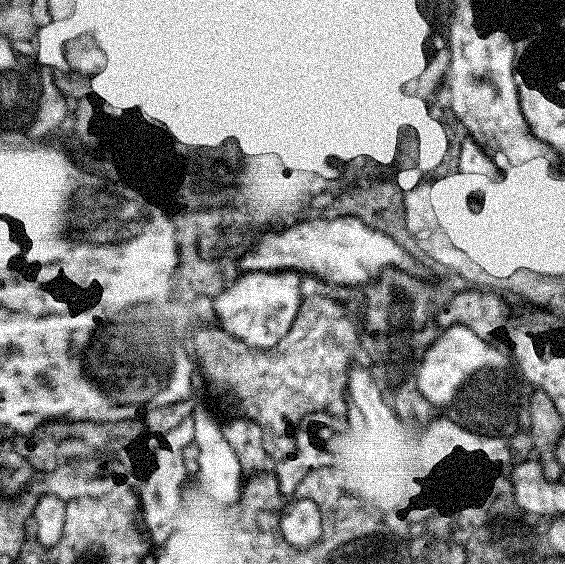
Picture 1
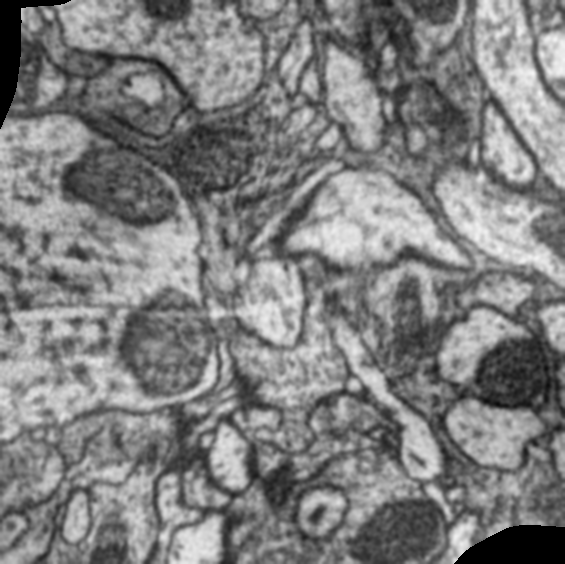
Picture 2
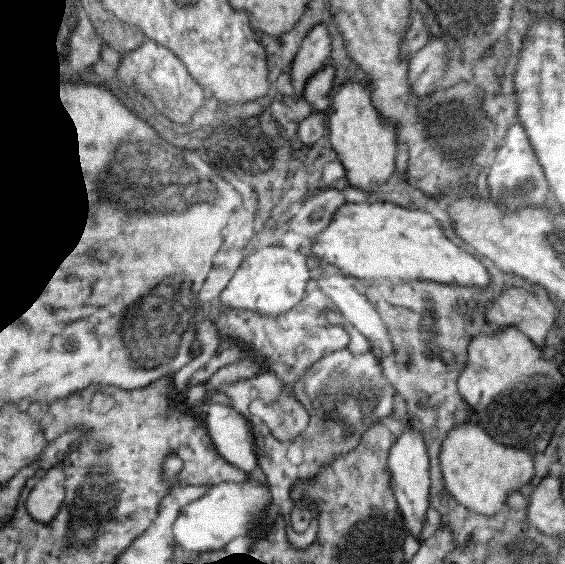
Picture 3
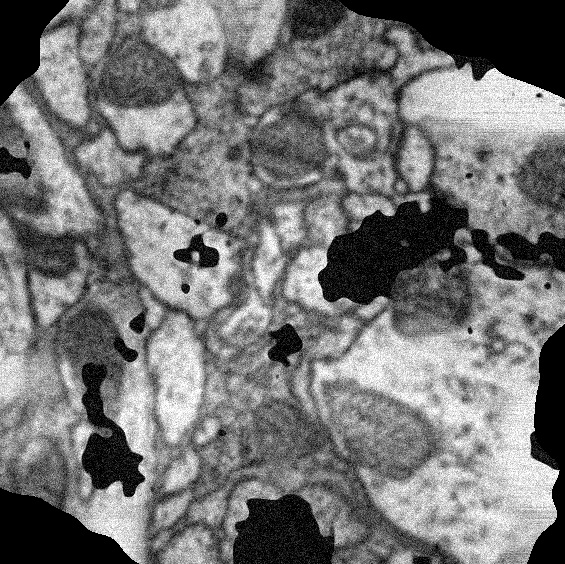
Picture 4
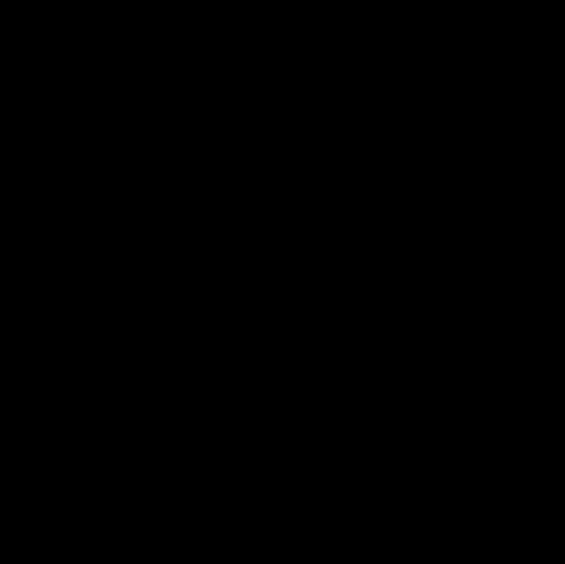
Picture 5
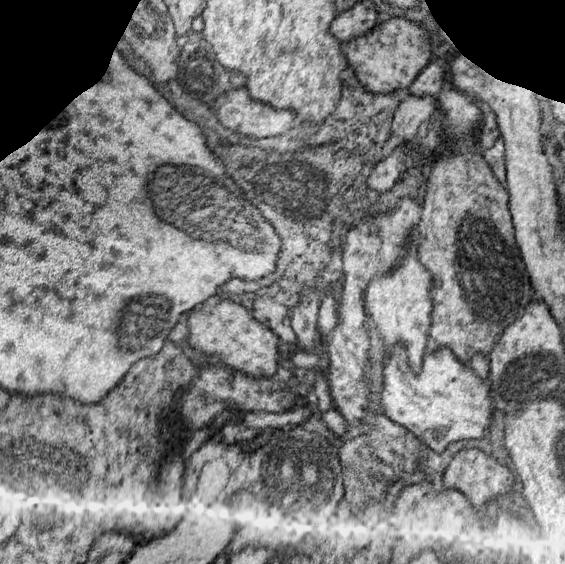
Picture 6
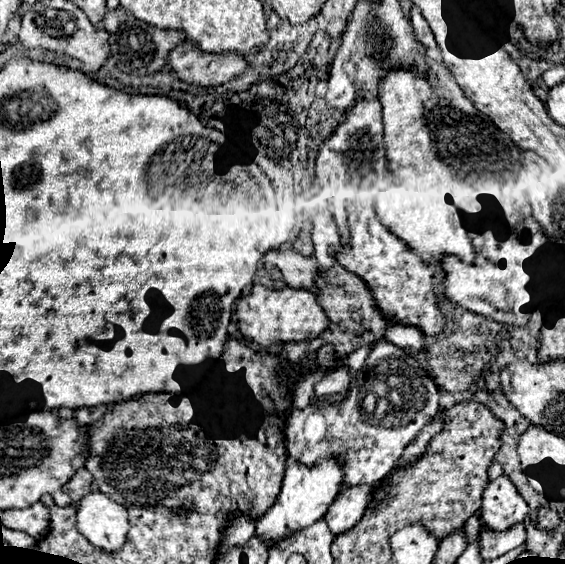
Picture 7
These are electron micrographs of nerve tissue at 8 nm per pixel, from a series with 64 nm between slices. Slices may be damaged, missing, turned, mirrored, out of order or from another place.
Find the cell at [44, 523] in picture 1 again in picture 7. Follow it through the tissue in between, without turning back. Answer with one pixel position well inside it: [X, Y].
[102, 520]

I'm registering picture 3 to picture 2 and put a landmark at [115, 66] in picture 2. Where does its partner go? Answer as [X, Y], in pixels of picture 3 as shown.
[141, 47]

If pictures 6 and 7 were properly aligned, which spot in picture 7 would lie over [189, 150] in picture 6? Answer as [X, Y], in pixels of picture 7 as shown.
[161, 125]

